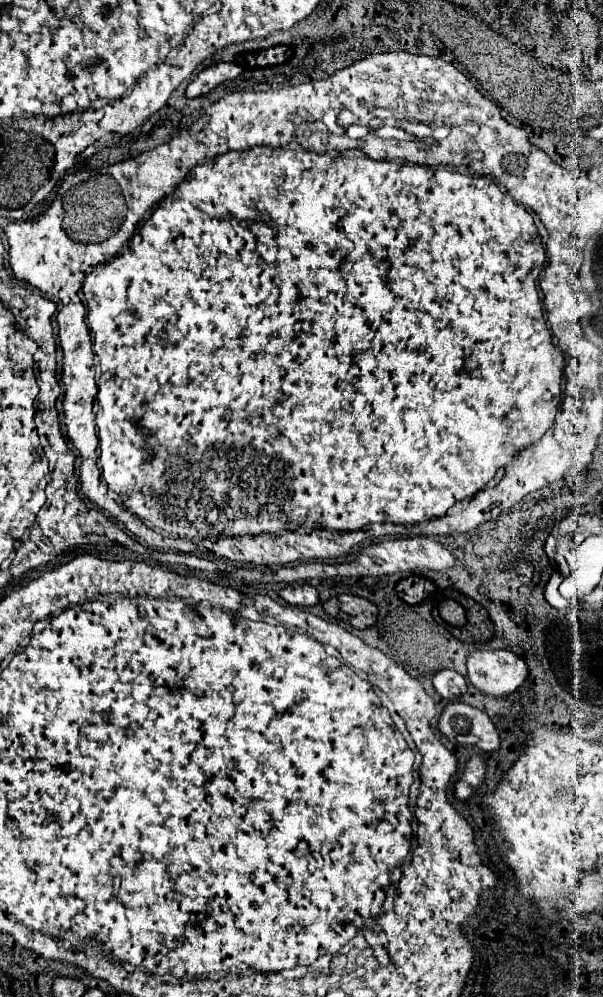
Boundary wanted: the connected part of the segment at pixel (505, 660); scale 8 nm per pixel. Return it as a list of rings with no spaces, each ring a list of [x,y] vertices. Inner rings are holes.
[[[477,650],[467,658],[469,680],[491,696],[515,692],[529,676],[527,664],[509,650]]]

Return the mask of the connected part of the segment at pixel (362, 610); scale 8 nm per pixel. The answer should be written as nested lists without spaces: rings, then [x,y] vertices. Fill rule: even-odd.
[[[343,594],[343,596],[335,596],[329,602],[323,604],[325,612],[333,618],[339,616],[339,612],[345,612],[349,618],[347,622],[353,628],[369,628],[371,624],[375,624],[377,618],[377,608],[375,604],[371,604],[365,598],[359,596],[351,596],[351,594]]]

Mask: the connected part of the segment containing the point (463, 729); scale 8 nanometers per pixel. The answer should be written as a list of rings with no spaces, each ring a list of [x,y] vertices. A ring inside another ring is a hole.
[[[449,702],[441,712],[437,728],[449,742],[455,742],[459,734],[475,734],[479,738],[477,748],[485,752],[499,748],[499,732],[489,716],[465,702]]]

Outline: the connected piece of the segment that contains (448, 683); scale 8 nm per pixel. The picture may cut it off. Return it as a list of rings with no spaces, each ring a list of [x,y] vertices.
[[[441,670],[433,676],[433,686],[437,694],[441,694],[445,700],[455,700],[463,692],[467,692],[465,678],[455,670]]]

